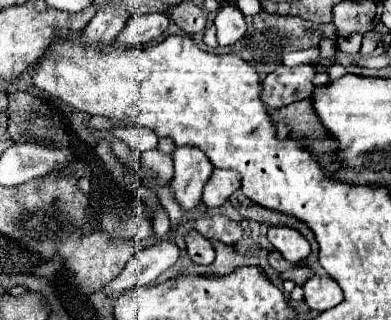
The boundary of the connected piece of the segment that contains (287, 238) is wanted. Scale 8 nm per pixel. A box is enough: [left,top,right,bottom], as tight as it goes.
[267,226,311,262]

